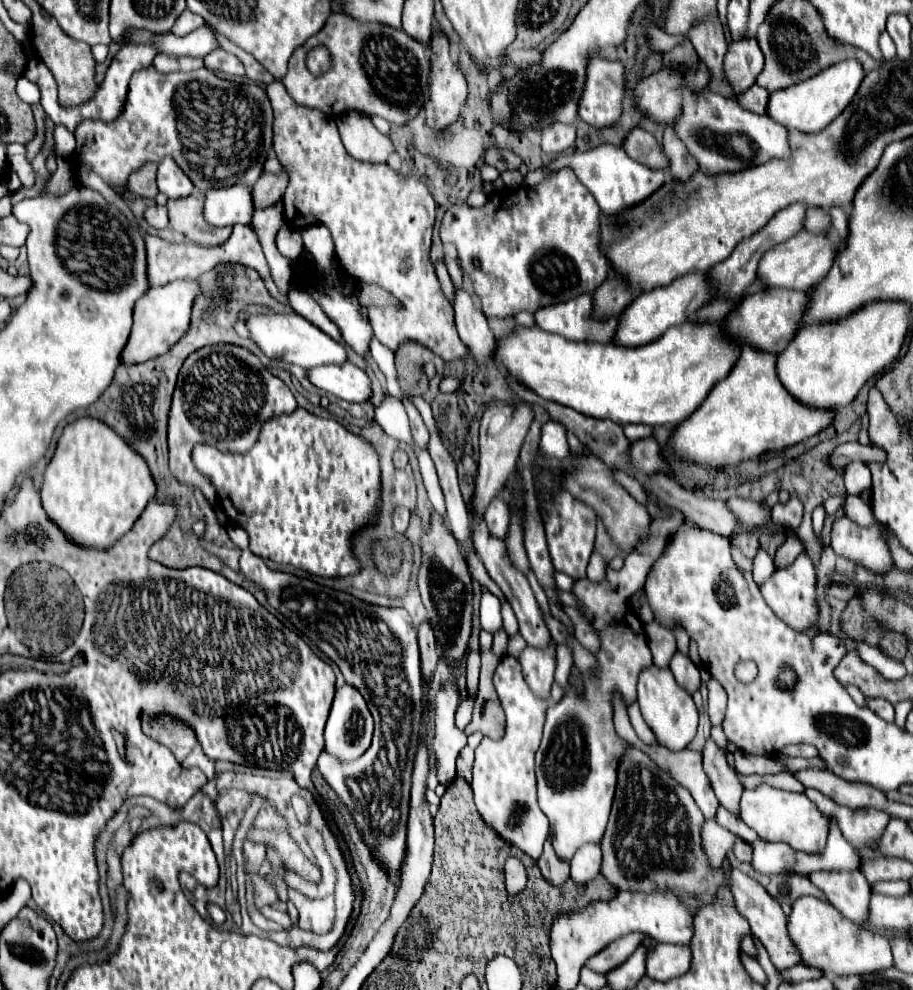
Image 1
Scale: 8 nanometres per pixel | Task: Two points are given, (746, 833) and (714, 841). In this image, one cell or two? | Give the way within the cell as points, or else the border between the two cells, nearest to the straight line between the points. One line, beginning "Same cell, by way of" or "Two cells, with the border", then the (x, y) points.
Two cells, with the border (715, 819), (716, 822), (720, 826), (722, 826), (722, 828), (726, 828), (726, 830), (735, 833), (737, 836), (739, 836), (739, 838)

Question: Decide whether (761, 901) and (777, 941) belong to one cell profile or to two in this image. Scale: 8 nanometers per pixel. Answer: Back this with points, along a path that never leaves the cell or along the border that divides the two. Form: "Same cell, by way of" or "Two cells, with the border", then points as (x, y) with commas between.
Same cell, by way of (777, 917)

